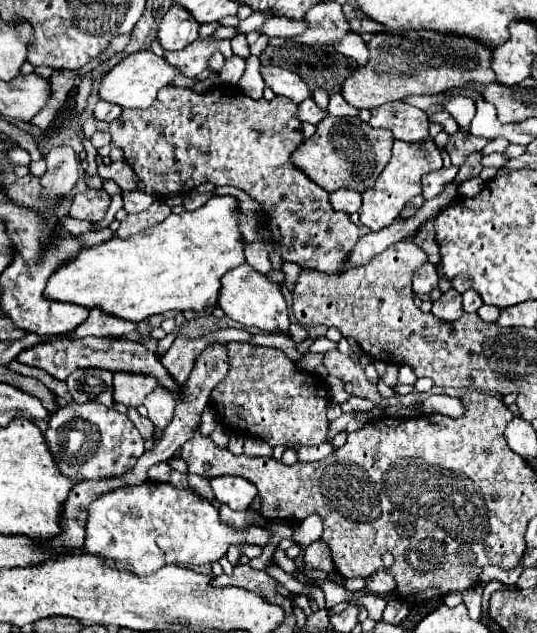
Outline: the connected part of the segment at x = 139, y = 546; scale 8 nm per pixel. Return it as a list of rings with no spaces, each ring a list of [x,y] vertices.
[[[151,480],[137,486],[123,486],[99,496],[89,506],[89,516],[85,524],[85,552],[103,558],[111,568],[127,570],[137,576],[145,576],[167,564],[179,564],[179,562],[209,564],[219,560],[231,544],[237,546],[241,542],[247,542],[247,544],[267,546],[271,538],[273,538],[273,532],[259,526],[249,528],[245,532],[233,532],[229,526],[225,526],[219,520],[219,510],[207,498],[201,498],[197,492],[189,488],[181,490],[171,486],[169,482],[151,482]]]

